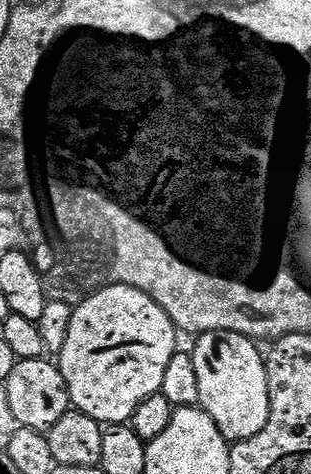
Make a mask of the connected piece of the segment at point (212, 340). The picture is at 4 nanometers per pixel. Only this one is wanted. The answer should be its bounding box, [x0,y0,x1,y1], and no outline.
[191,331,269,444]

